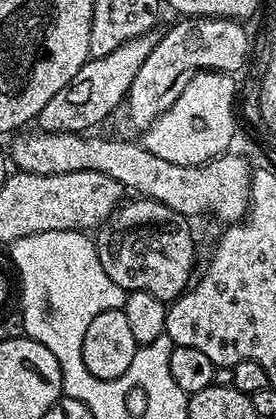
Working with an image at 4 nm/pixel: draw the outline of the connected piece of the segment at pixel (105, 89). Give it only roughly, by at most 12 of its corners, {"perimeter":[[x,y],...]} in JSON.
{"perimeter":[[144,32],[90,58],[35,124],[88,133],[120,109],[155,50]]}

